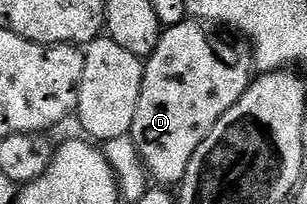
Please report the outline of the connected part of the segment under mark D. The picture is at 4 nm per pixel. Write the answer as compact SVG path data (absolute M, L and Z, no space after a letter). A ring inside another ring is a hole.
M187 17L182 24L165 28L158 36L156 49L144 63L140 105L136 105L136 118L132 121L129 136L134 140L149 178L158 185L181 184L188 161L192 161L192 153L196 153L200 141L212 133L216 121L220 121L220 117L224 117L224 113L228 113L228 109L244 97L256 71L249 46L237 47L218 35L209 35L205 30L209 31L193 17Z

